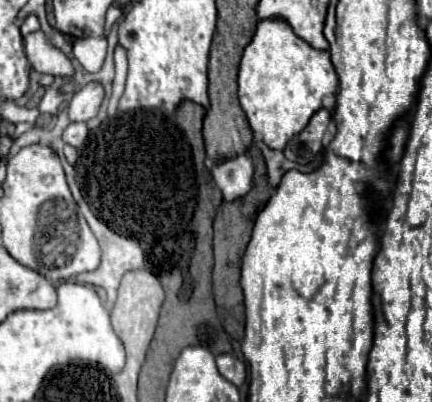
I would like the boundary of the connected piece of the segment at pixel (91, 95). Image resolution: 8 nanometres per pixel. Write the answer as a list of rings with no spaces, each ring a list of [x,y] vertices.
[[[90,82],[78,92],[74,92],[70,104],[68,104],[68,118],[70,122],[88,122],[98,114],[98,108],[102,104],[104,90],[100,84]]]

